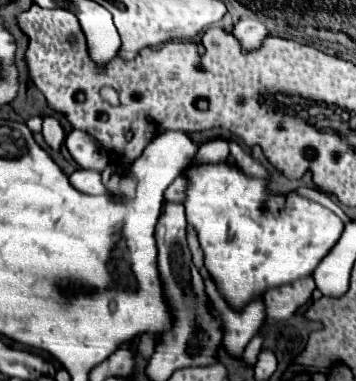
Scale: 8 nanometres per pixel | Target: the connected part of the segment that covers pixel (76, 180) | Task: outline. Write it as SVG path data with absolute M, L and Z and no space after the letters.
M76 170L70 176L70 182L76 186L76 190L82 190L84 194L108 194L102 176L96 170Z

